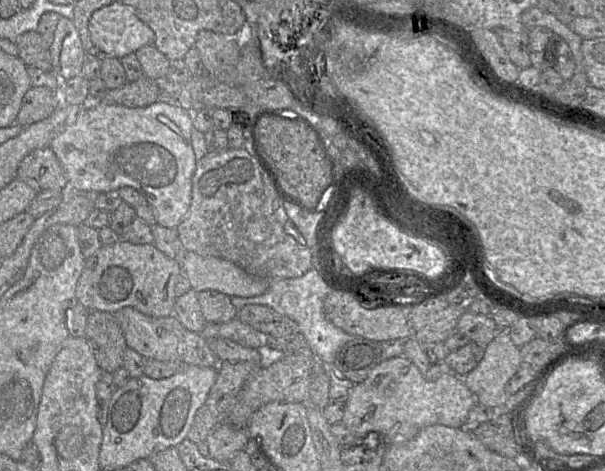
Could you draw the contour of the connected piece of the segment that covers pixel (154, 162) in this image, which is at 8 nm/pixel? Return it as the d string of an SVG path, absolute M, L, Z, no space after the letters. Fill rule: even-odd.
M158 100L149 106L139 108L92 102L79 109L77 119L74 124L67 127L62 133L55 137L49 145L49 148L54 152L63 167L68 178L68 185L74 191L89 195L98 195L113 190L119 190L123 187L131 187L141 193L147 202L154 208L157 217L157 224L166 228L176 229L187 214L192 198L192 176L197 164L191 143L192 130L192 111L186 105L180 105L169 100Z

